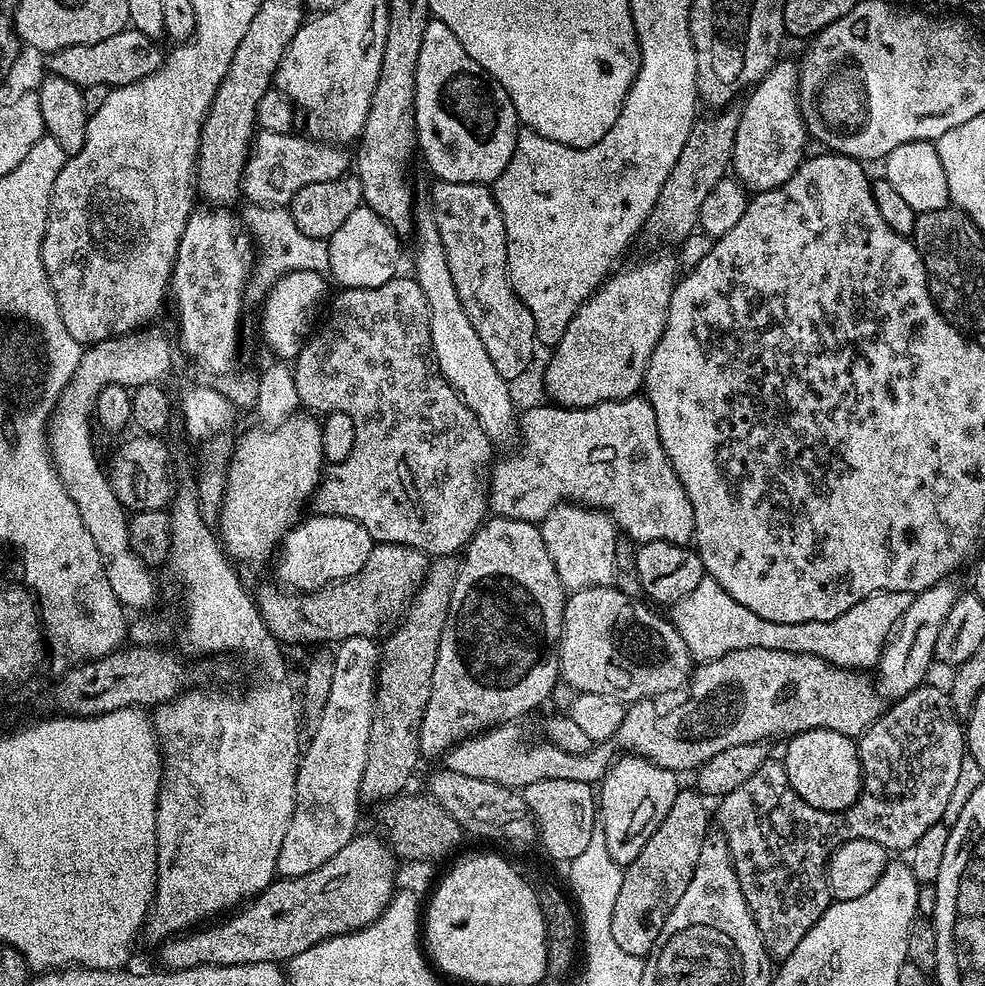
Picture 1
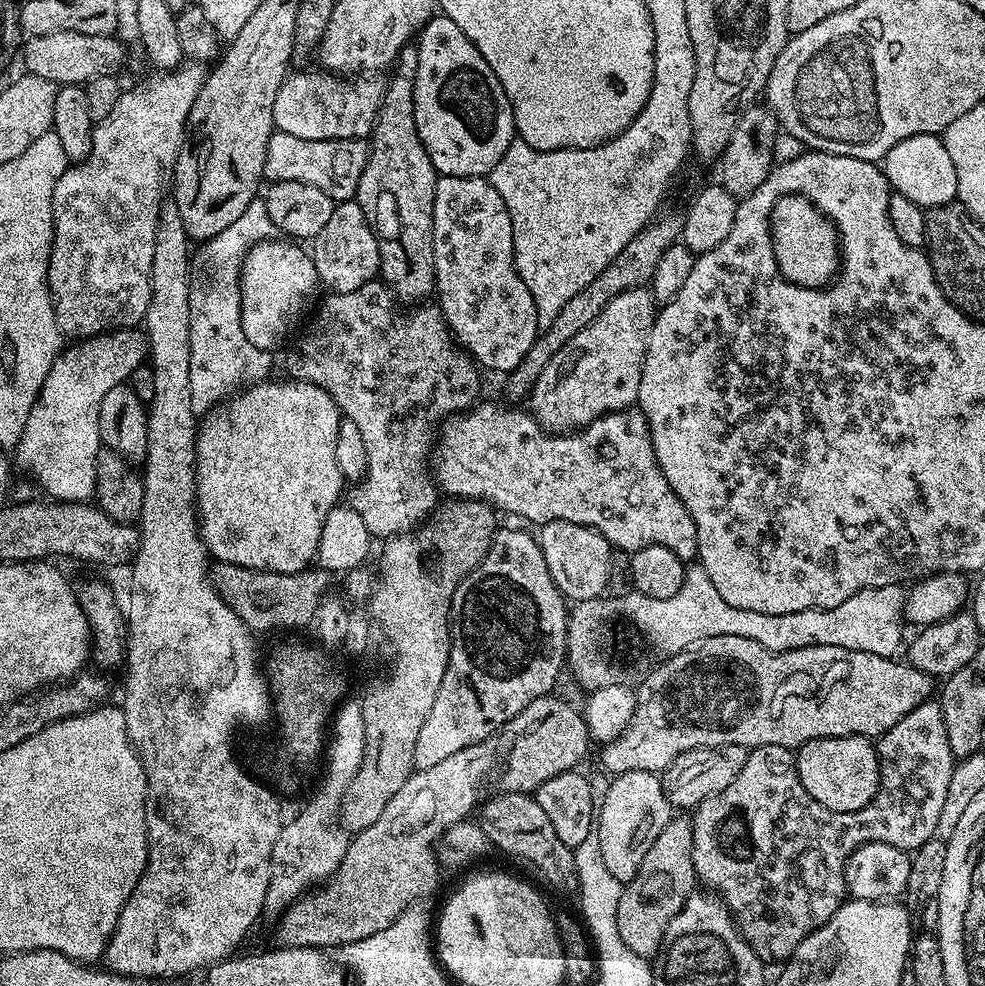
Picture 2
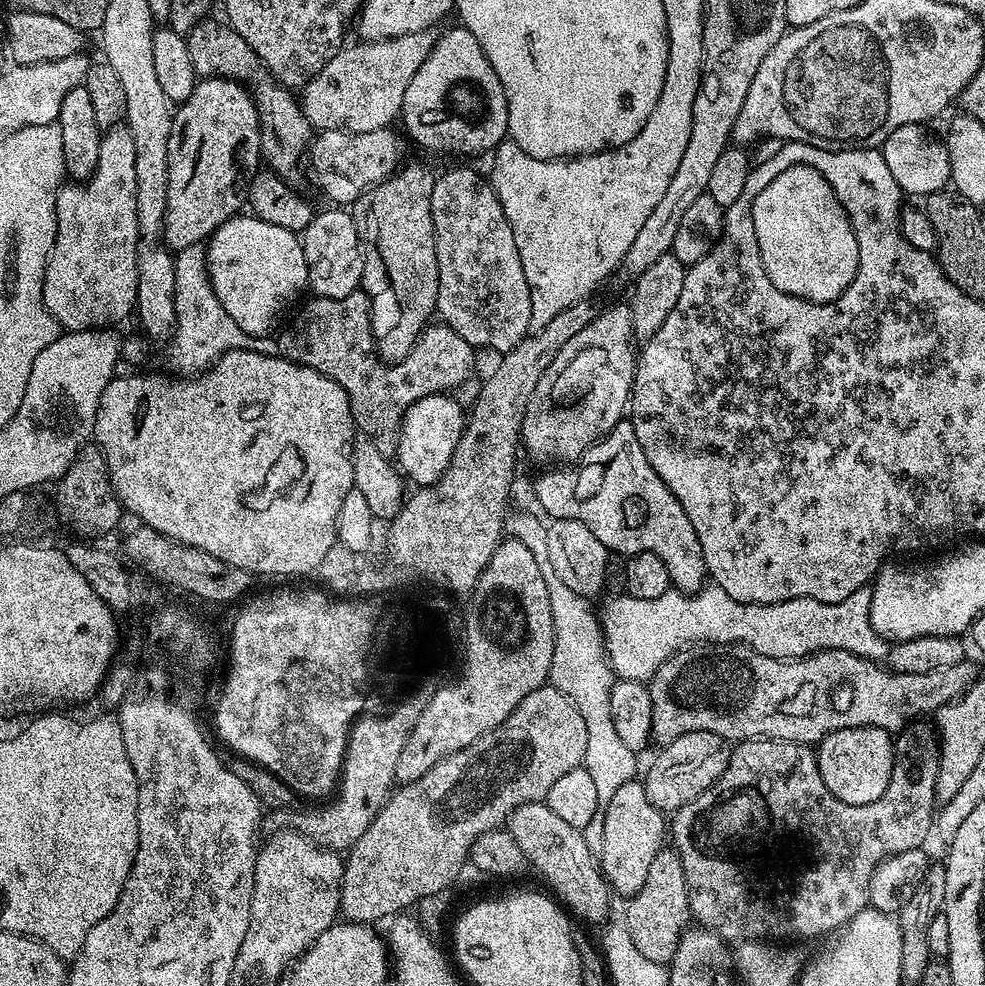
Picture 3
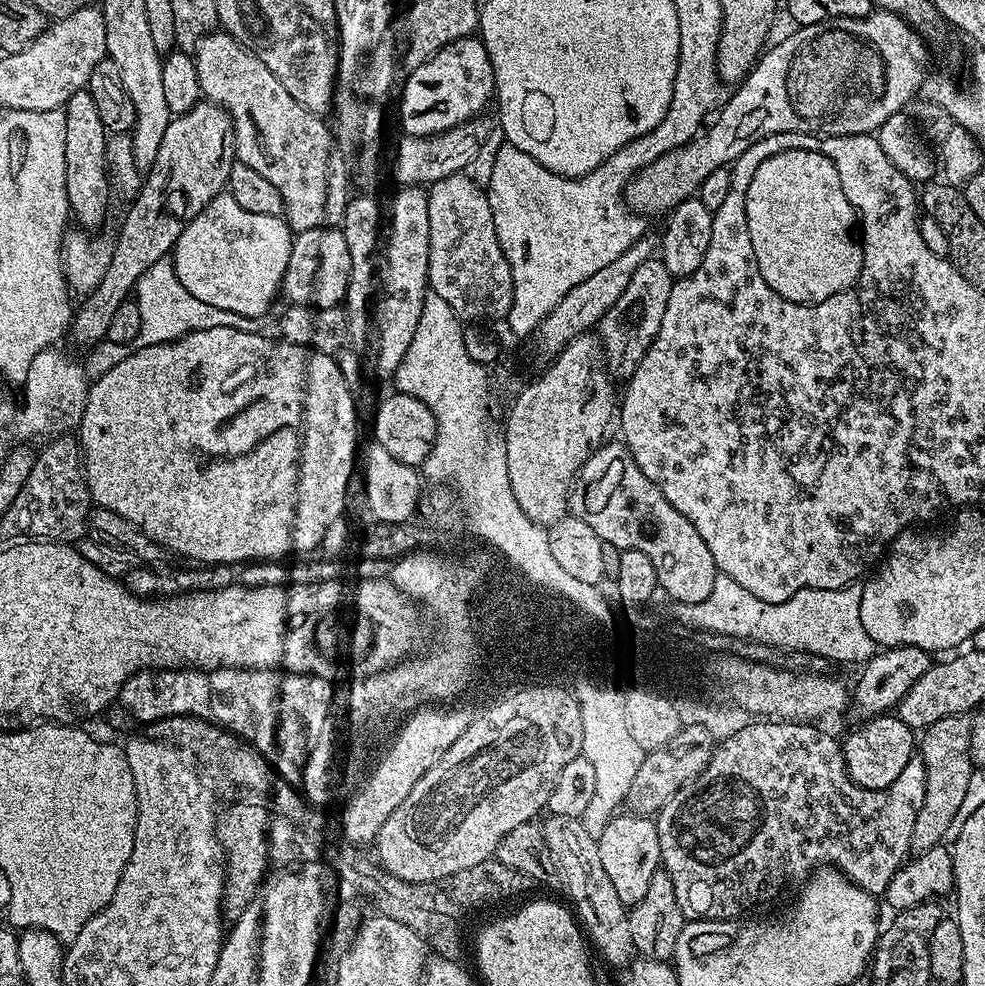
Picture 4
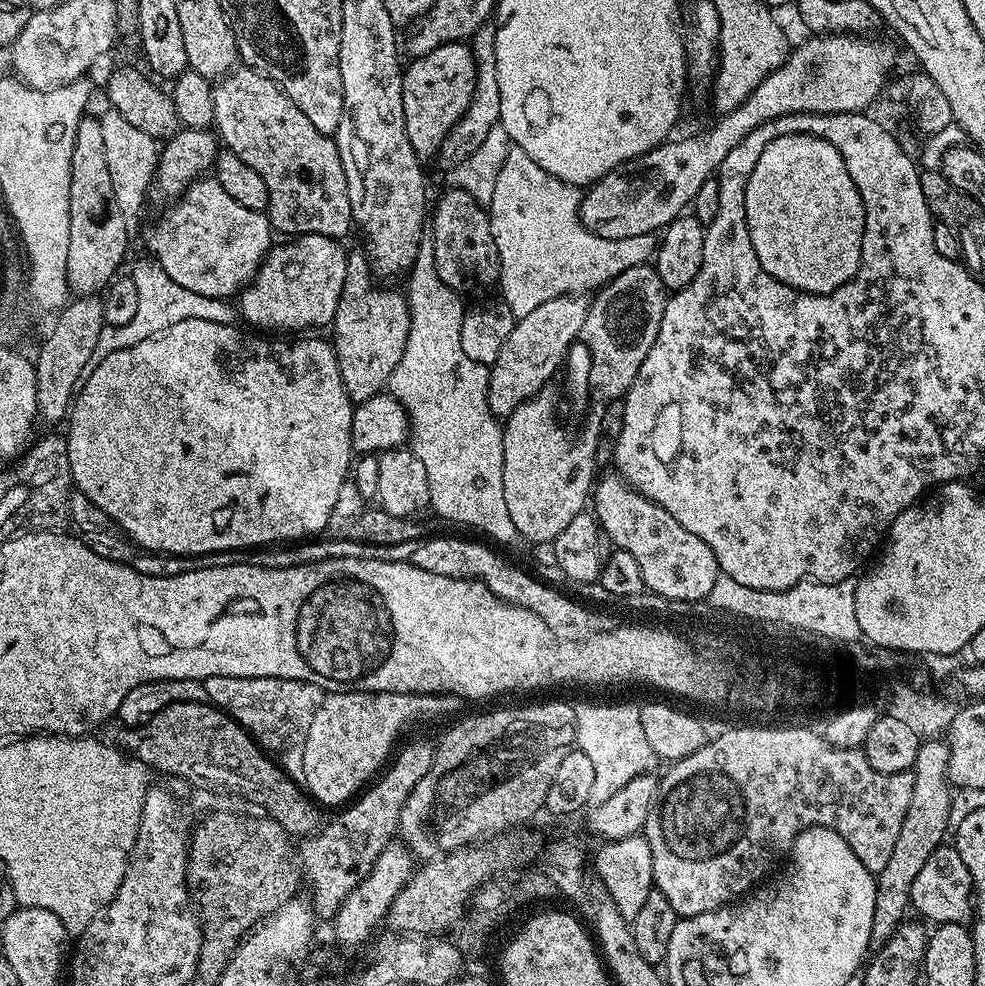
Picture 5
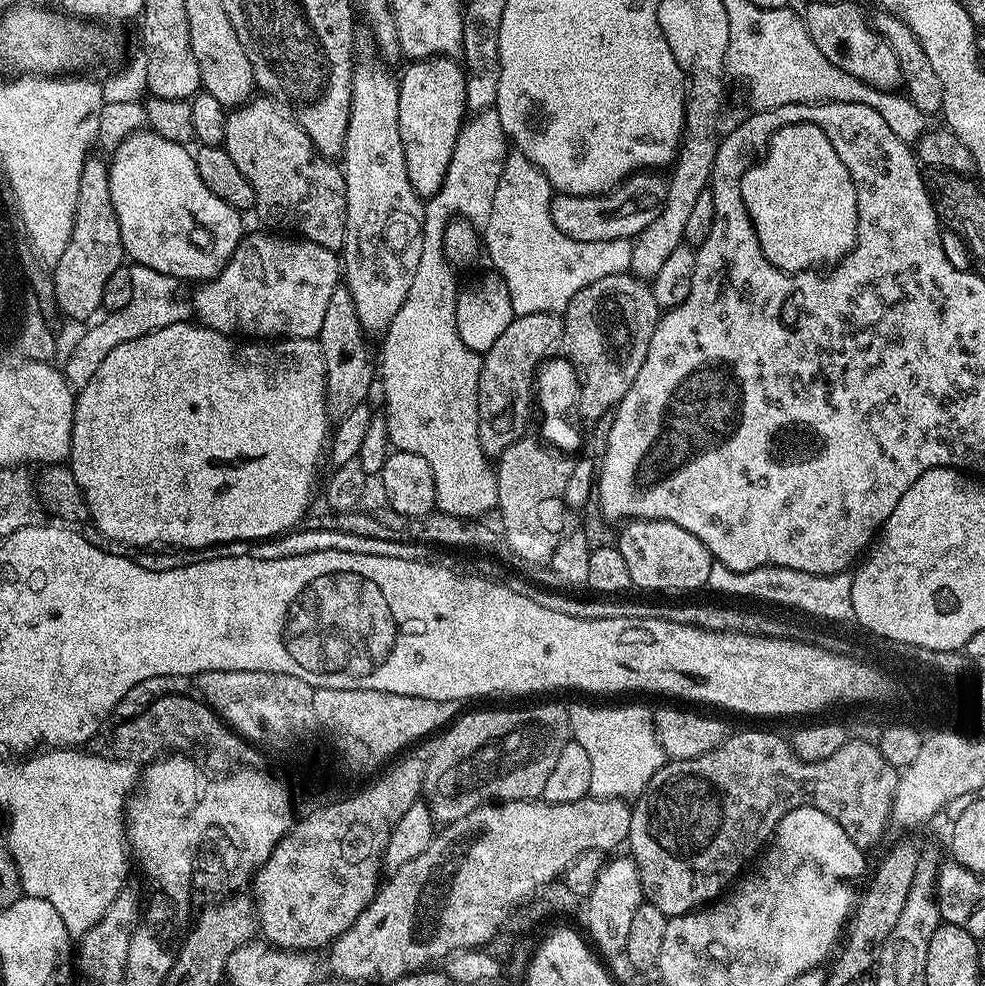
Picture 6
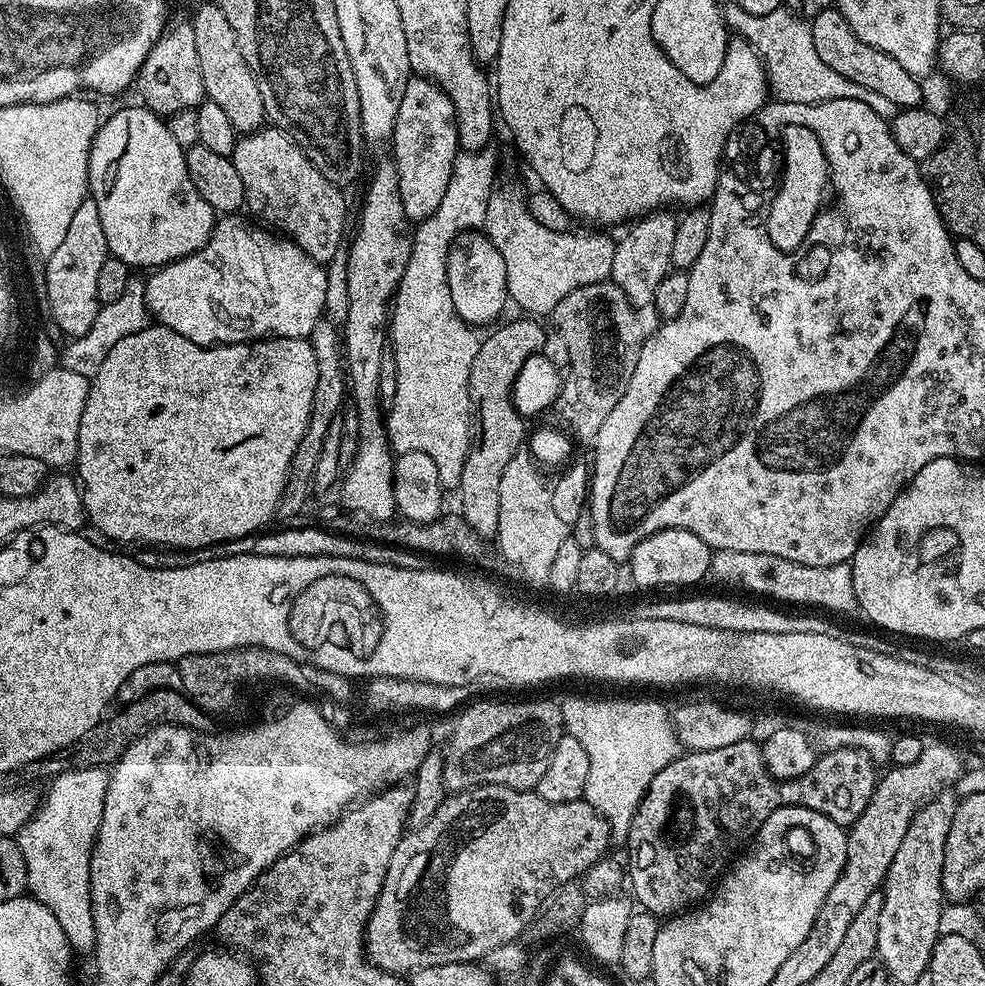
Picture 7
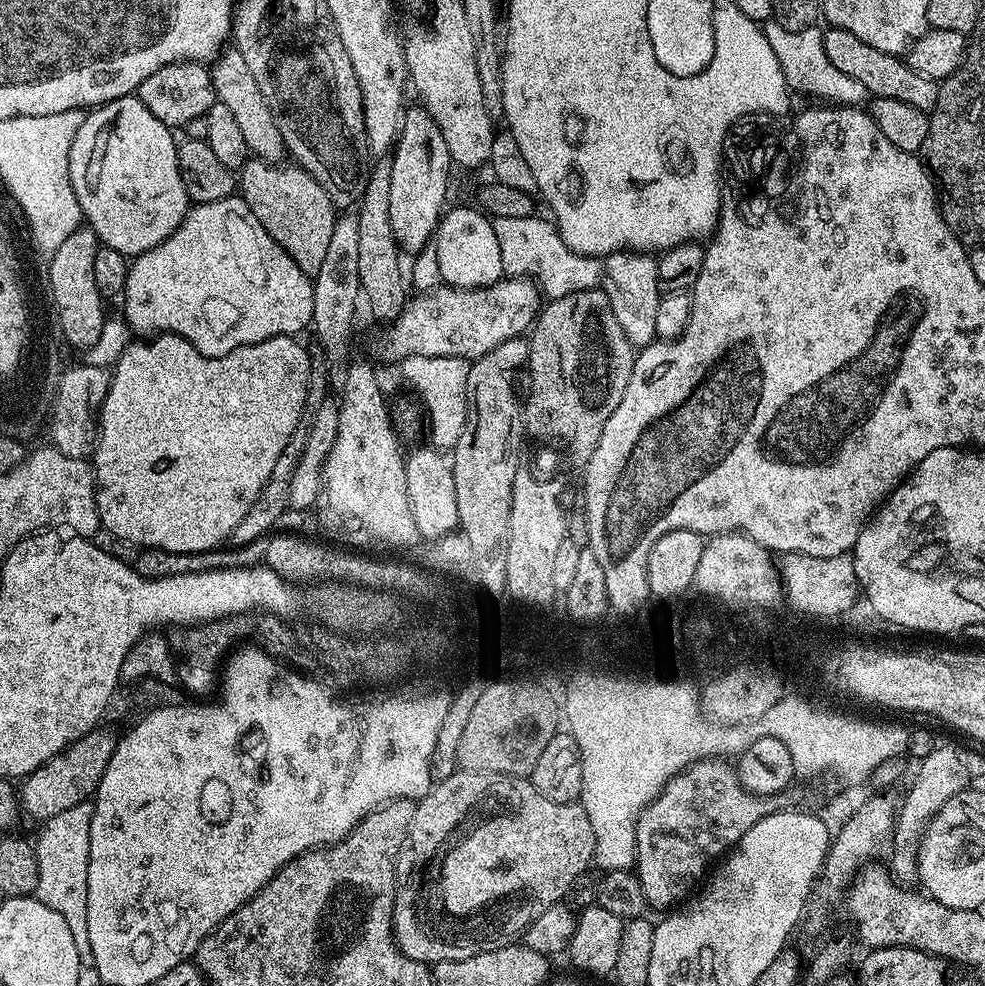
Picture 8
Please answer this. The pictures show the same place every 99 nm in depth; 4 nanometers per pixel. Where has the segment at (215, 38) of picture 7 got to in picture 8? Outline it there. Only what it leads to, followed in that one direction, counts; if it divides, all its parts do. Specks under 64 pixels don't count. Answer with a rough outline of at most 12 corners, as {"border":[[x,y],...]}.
{"border":[[225,47],[210,71],[249,153],[281,163],[282,130],[246,58]]}

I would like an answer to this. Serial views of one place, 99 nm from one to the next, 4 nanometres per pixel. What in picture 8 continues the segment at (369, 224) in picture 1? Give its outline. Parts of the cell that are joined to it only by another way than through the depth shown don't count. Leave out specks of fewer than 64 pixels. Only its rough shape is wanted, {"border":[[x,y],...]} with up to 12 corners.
{"border":[[238,194],[129,263],[122,319],[204,356],[311,325]]}

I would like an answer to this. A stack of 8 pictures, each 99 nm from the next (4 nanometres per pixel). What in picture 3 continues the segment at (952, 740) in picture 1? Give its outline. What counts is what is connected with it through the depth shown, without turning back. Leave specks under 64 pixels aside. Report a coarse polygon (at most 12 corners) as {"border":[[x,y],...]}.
{"border":[[935,727],[895,737],[874,803],[817,753],[741,740],[676,809],[691,919],[812,940],[938,811]]}

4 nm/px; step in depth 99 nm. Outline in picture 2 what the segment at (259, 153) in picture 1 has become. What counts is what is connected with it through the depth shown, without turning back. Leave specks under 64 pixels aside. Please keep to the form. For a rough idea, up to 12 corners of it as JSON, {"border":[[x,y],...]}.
{"border":[[276,130],[264,175],[355,197],[363,139],[307,141]]}

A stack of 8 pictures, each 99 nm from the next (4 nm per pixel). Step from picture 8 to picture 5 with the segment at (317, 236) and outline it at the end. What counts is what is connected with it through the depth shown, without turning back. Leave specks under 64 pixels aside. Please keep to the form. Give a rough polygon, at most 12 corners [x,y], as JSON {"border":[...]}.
{"border":[[247,66],[215,81],[214,128],[266,182],[267,223],[343,241],[332,136]]}

